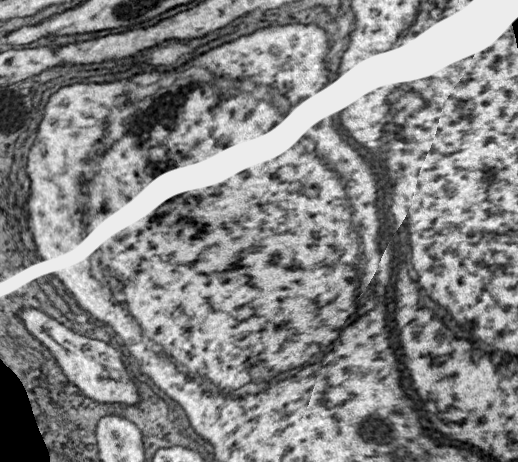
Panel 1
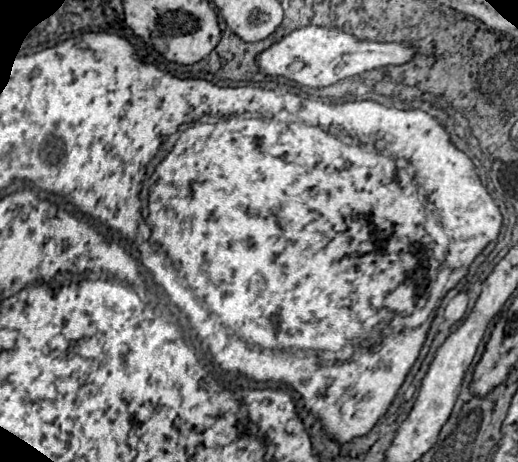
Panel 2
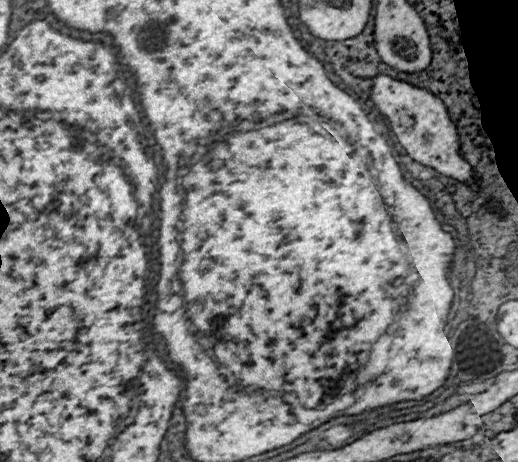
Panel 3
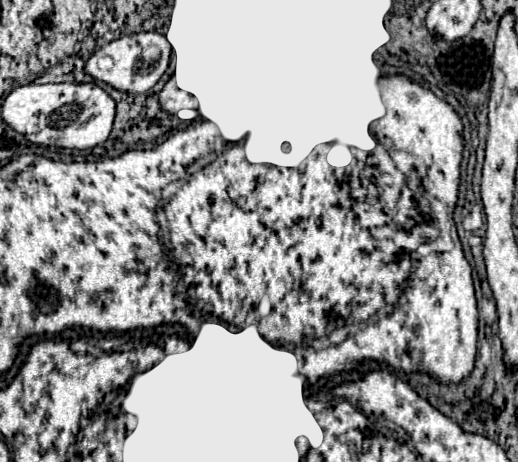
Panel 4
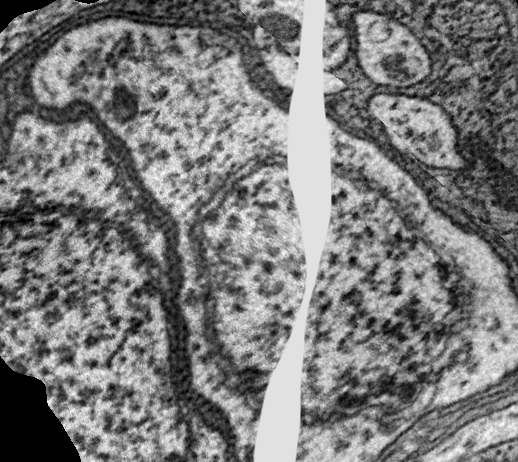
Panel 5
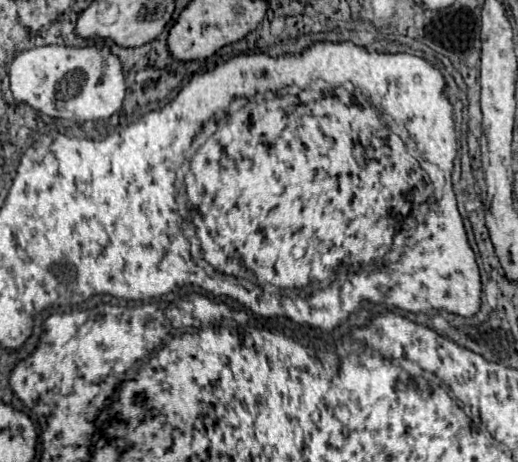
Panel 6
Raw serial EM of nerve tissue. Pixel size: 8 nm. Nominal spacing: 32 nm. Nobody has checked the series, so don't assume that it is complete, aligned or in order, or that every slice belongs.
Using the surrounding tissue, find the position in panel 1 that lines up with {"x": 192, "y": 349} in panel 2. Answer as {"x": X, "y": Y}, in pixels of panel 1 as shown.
{"x": 389, "y": 212}

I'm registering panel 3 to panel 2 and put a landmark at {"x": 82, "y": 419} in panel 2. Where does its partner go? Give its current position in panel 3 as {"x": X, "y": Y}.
{"x": 7, "y": 278}

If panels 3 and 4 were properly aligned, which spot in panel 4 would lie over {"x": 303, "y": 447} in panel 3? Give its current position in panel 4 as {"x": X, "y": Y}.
{"x": 478, "y": 253}

